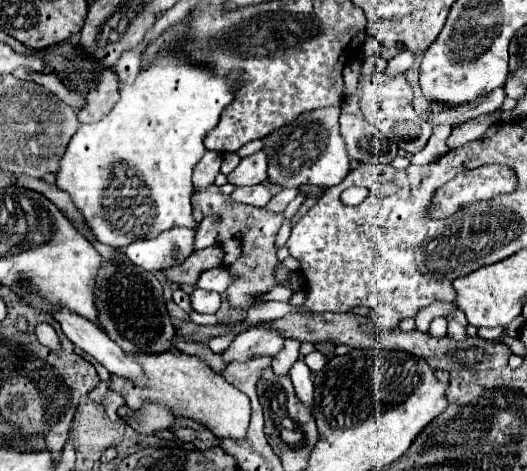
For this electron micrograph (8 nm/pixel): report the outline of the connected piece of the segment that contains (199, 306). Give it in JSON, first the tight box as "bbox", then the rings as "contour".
{"bbox":[190,289,220,315],"contour":[[[194,289],[194,293],[190,295],[190,303],[192,309],[198,313],[210,313],[214,315],[220,309],[220,293],[214,291],[204,291],[204,289]]]}

